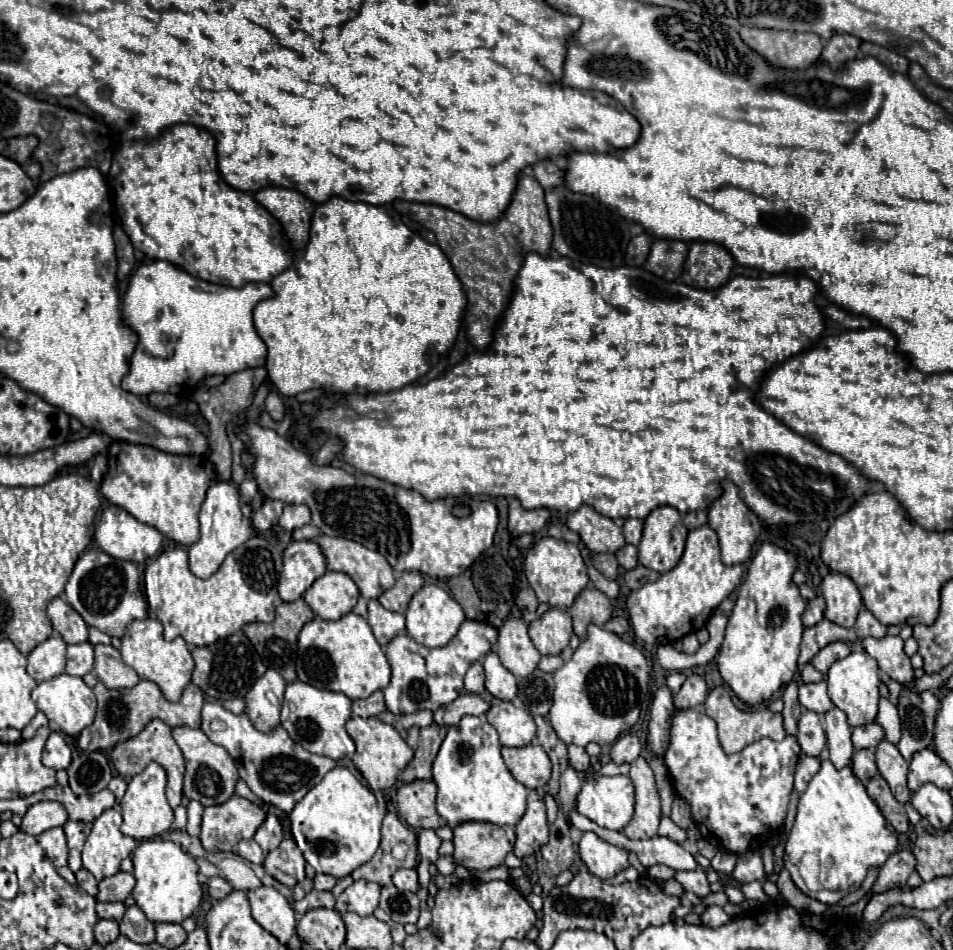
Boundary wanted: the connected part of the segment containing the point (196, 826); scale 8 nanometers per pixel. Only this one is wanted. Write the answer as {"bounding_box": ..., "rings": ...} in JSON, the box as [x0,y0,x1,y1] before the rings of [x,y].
{"bounding_box":[186,801,204,837],"rings":[[[190,801],[190,805],[188,805],[188,827],[186,827],[186,831],[192,837],[196,837],[200,833],[202,811],[204,811],[204,807],[198,801]]]}

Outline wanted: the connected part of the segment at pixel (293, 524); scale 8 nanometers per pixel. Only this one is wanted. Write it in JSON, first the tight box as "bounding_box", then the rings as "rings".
{"bounding_box":[280,505,310,531],"rings":[[[284,505],[280,527],[286,531],[294,531],[302,525],[310,523],[310,509],[306,505]]]}

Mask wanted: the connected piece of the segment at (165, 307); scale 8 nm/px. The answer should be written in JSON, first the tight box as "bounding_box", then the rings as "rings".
{"bounding_box":[122,261,274,395],"rings":[[[150,261],[132,273],[126,291],[122,301],[124,323],[138,333],[138,345],[130,359],[130,371],[122,379],[124,391],[134,395],[148,395],[152,391],[184,393],[194,389],[207,375],[232,375],[266,363],[266,343],[256,333],[252,311],[260,301],[274,297],[268,283],[248,283],[242,289],[224,287],[200,281],[168,261]]]}

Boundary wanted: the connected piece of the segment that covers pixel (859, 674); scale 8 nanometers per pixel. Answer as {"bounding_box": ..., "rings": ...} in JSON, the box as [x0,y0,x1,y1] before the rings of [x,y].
{"bounding_box":[828,651,880,727],"rings":[[[866,651],[860,653],[850,653],[844,659],[838,659],[836,663],[832,663],[832,667],[828,669],[828,695],[832,699],[832,703],[842,709],[848,717],[848,723],[852,727],[856,725],[866,725],[872,723],[876,719],[878,713],[878,685],[880,685],[880,669],[874,657],[870,657]]]}

